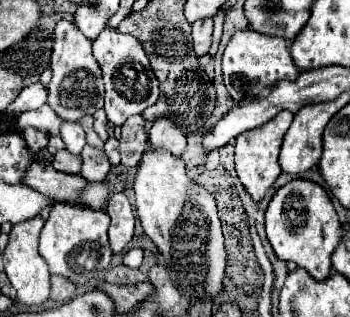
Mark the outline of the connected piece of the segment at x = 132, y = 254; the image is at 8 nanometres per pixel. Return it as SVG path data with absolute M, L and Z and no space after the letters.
M131 248L131 250L125 254L123 262L125 262L127 266L131 266L131 268L139 268L141 262L143 262L143 250L141 250L141 248Z

